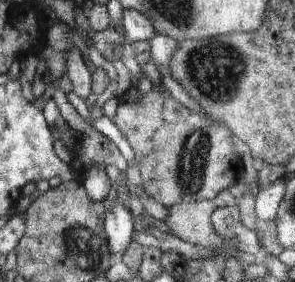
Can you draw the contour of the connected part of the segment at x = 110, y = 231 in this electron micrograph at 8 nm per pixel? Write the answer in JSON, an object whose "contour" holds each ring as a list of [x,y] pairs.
{"contour":[[[116,200],[112,207],[108,210],[105,209],[104,229],[111,255],[123,254],[133,240],[132,235],[134,235],[135,230],[128,207]]]}

